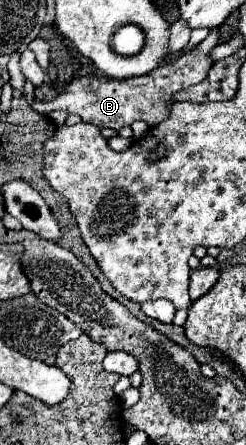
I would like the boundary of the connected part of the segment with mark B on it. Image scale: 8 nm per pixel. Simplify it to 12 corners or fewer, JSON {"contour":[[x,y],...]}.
{"contour":[[217,27],[143,77],[73,79],[35,111],[119,131],[169,115],[173,93],[207,77]]}

